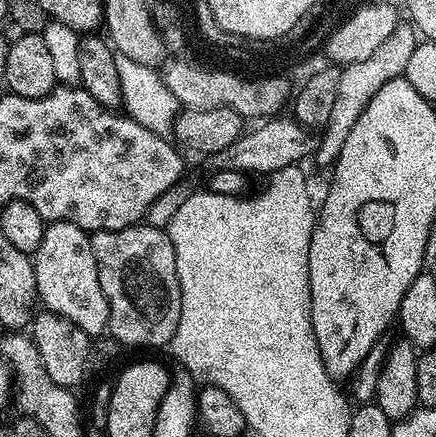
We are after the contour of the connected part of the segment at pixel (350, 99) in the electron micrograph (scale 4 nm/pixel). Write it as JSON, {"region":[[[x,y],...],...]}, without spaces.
{"region":[[[404,22],[390,34],[378,50],[374,51],[374,54],[370,55],[370,58],[340,68],[338,94],[335,95],[330,118],[322,127],[324,137],[319,137],[314,160],[320,164],[328,164],[327,166],[335,165],[342,145],[346,143],[346,137],[350,135],[354,122],[358,122],[358,118],[362,118],[362,110],[366,110],[370,98],[374,98],[374,94],[378,94],[378,90],[382,90],[382,86],[386,86],[386,82],[403,77],[406,62],[409,60],[410,54],[414,54],[417,43],[418,36],[411,23]]]}

